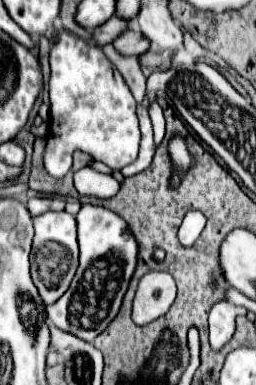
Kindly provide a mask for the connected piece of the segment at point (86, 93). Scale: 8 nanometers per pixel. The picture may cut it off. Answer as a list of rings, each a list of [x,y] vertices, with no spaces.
[[[60,35],[50,51],[50,135],[44,153],[44,167],[52,177],[64,177],[72,163],[74,151],[84,151],[90,157],[106,163],[112,169],[122,169],[138,155],[140,129],[136,117],[136,101],[124,83],[120,71],[108,61],[100,45],[86,43],[74,35]]]

